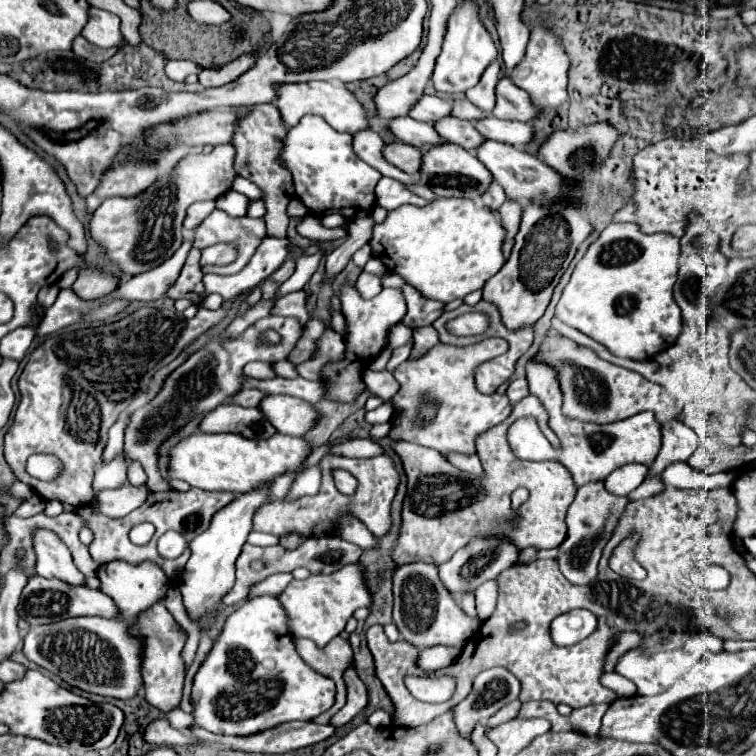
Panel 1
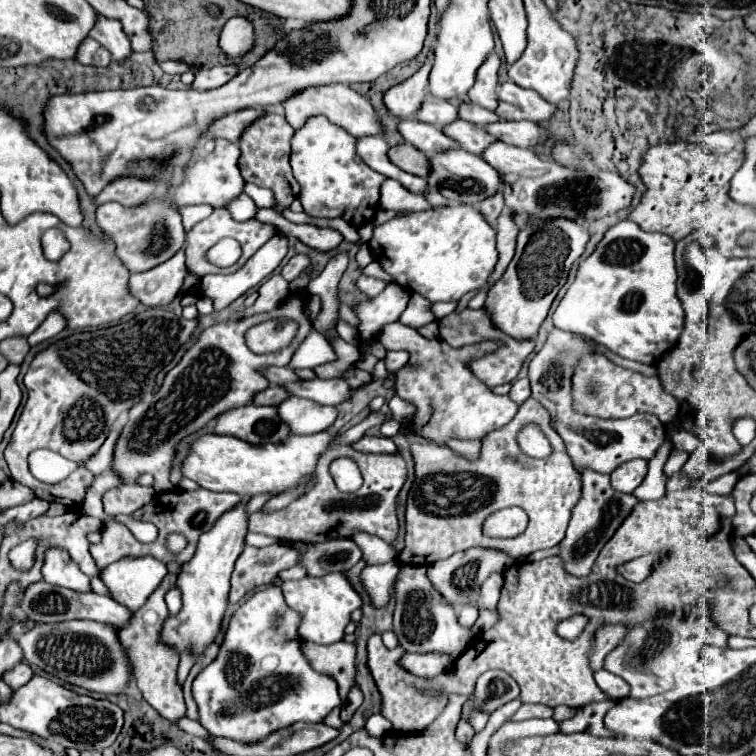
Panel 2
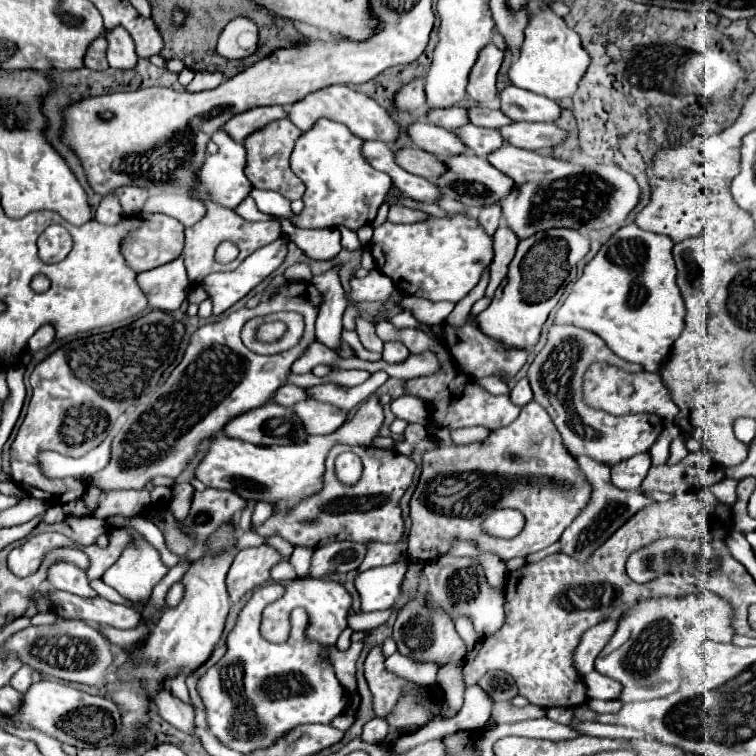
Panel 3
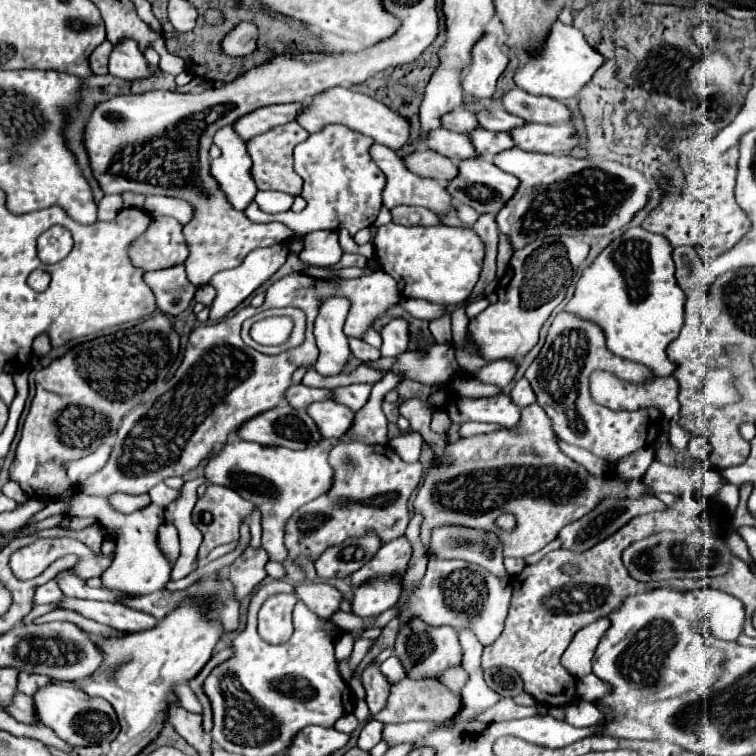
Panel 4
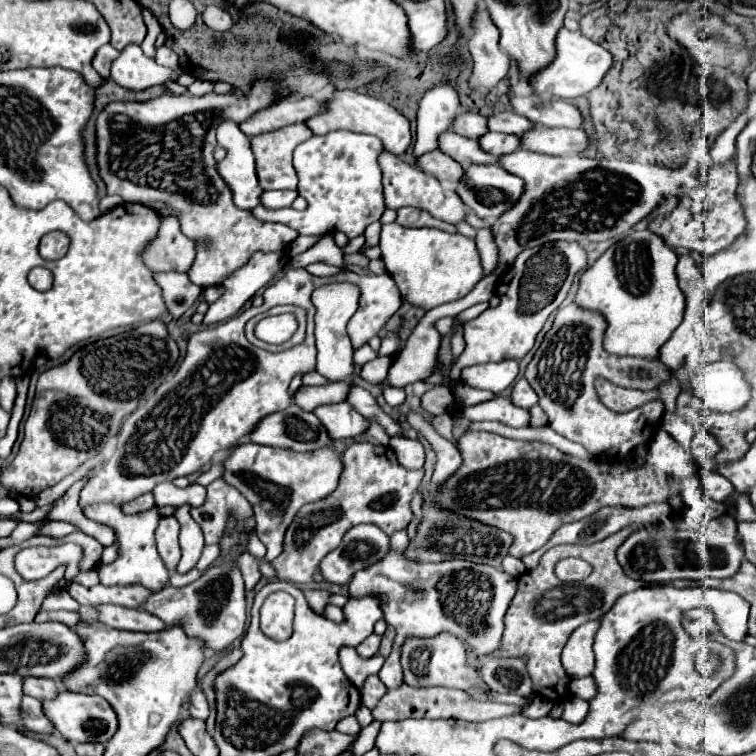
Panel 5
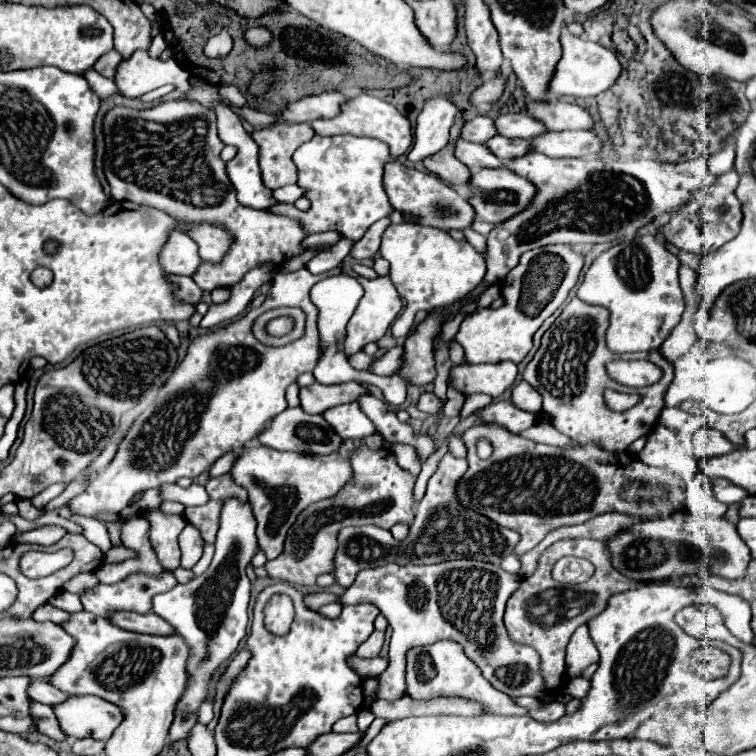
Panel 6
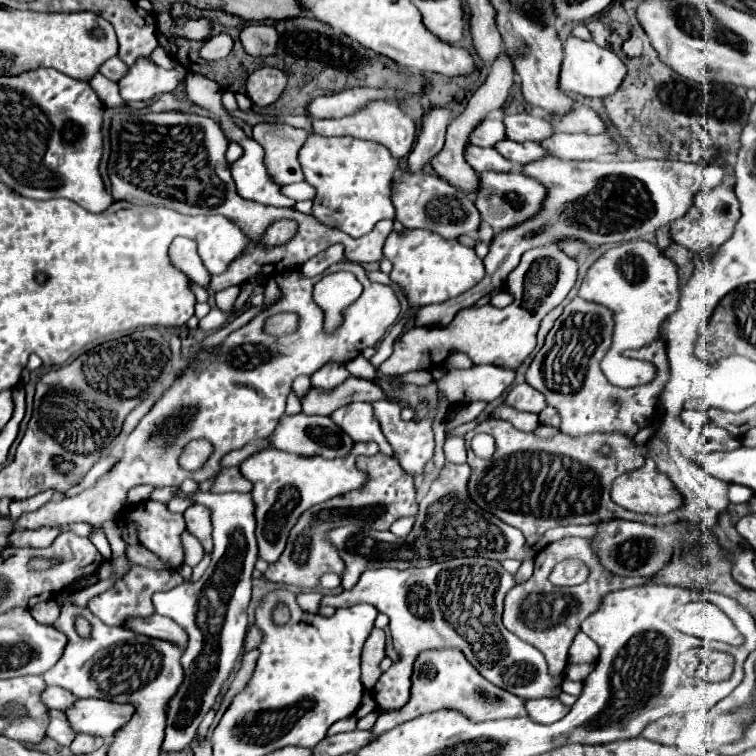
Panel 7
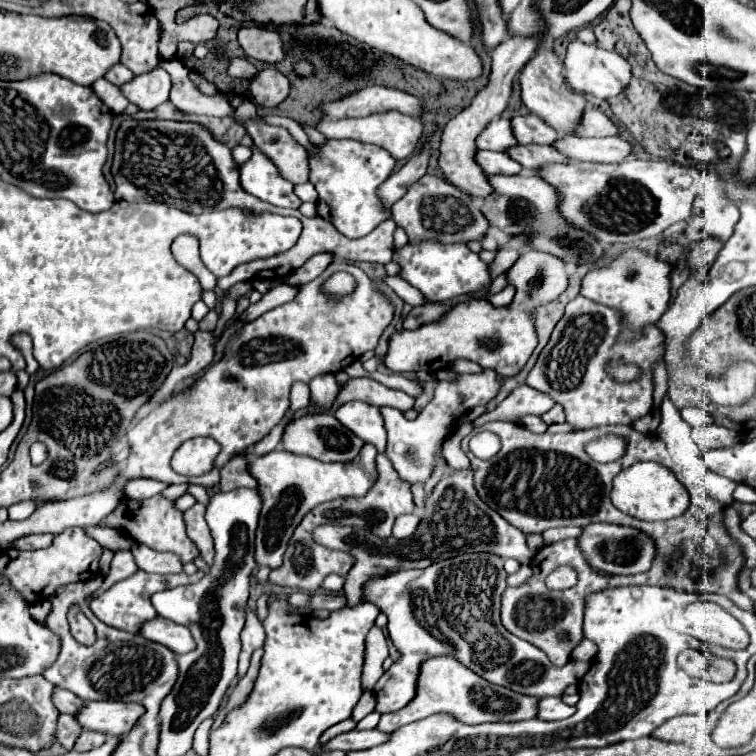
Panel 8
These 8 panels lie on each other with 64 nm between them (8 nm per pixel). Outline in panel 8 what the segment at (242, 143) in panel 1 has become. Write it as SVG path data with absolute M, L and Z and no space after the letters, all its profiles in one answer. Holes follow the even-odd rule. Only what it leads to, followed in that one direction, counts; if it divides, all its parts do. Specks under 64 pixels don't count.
M246 98L242 102L244 104L238 106L234 118L246 126L254 144L260 146L260 150L274 162L282 178L286 178L292 184L306 182L308 180L308 160L306 160L304 146L300 146L286 128L256 122L254 120L256 106L250 104L250 100Z

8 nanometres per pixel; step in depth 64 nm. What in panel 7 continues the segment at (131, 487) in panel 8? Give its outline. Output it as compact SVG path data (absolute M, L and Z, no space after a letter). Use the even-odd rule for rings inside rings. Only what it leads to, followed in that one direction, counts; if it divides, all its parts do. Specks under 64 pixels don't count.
M136 486L128 492L128 504L134 506L134 504L142 504L148 500L148 492L152 492L154 488L152 486Z

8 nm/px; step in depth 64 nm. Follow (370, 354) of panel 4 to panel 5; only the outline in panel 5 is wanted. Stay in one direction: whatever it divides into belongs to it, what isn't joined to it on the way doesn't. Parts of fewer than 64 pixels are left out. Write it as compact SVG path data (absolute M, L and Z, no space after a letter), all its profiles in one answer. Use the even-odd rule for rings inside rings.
M364 344L360 349L354 351L353 361L358 365L363 366L367 362L375 359L377 355L378 354L373 351L368 344Z

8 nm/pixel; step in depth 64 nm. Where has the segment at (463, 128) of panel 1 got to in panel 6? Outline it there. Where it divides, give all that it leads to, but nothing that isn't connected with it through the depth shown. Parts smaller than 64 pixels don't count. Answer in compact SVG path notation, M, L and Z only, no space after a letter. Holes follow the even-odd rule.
M492 136L488 142L486 142L486 148L498 156L498 158L504 158L504 160L510 160L510 158L516 158L516 156L522 156L530 150L530 142L528 140L508 140L504 136Z

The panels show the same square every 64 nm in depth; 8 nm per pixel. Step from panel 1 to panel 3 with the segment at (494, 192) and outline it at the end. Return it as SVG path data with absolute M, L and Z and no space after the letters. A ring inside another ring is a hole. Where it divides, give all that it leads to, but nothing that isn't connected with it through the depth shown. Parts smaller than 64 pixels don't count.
M494 202L490 206L482 206L478 210L478 220L480 224L484 226L484 230L488 234L494 234L494 230L500 226L500 220L502 220L502 208L500 208L500 202Z

